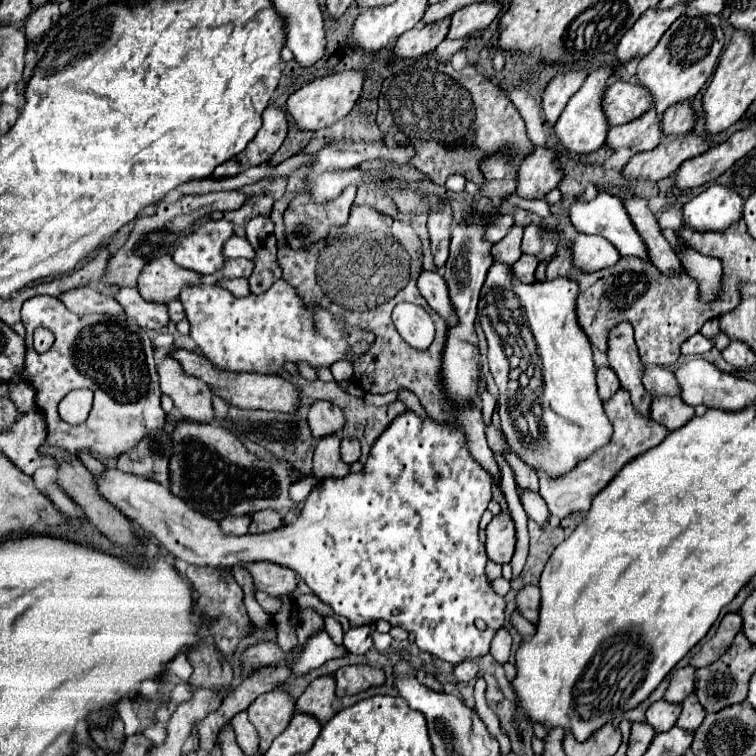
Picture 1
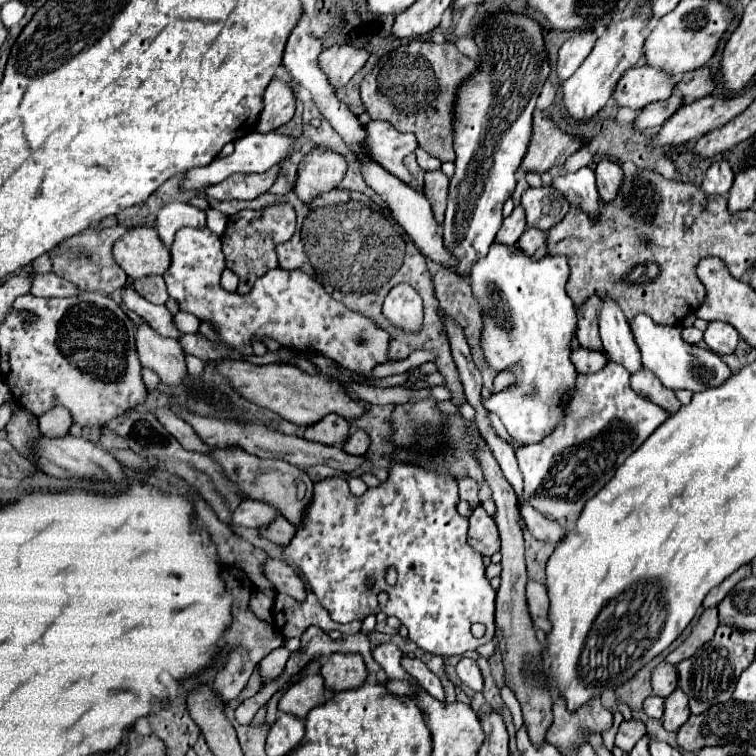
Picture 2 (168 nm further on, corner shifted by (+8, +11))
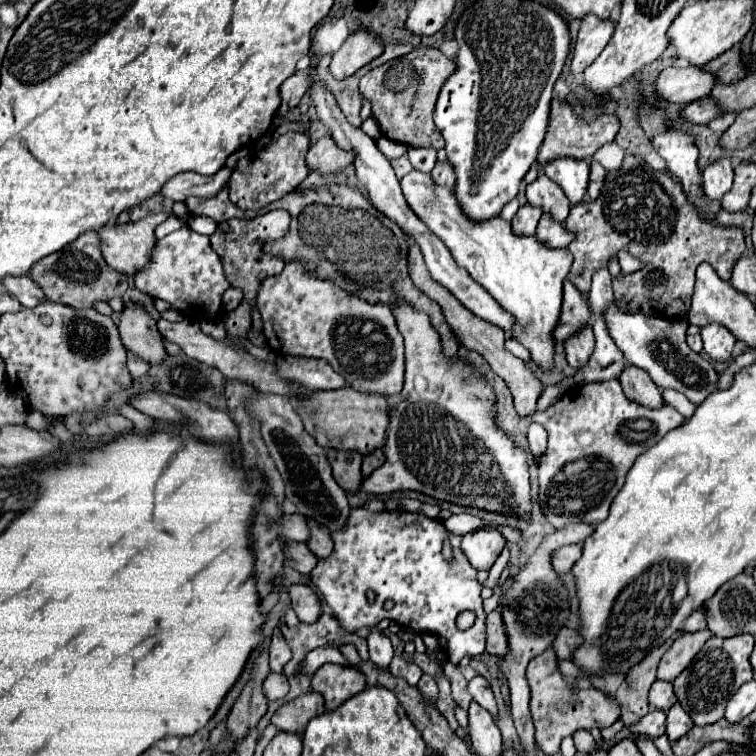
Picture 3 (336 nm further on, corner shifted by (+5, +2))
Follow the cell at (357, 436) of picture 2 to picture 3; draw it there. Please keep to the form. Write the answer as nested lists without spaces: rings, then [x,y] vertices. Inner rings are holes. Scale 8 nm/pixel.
[[[376,450],[376,452],[368,454],[368,456],[364,456],[364,462],[362,462],[362,476],[368,478],[384,460],[386,460],[386,458],[384,458],[382,450]]]

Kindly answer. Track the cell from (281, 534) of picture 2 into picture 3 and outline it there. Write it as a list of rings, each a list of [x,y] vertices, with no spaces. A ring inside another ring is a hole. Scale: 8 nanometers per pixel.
[[[292,542],[288,548],[286,548],[286,554],[290,556],[290,566],[294,570],[298,570],[300,574],[310,574],[312,568],[318,564],[318,558],[308,550],[306,544],[298,544],[298,542]]]

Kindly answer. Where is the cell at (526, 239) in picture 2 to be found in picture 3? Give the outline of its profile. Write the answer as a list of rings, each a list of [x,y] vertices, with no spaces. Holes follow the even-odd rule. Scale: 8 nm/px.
[[[544,214],[540,218],[536,236],[540,242],[544,242],[550,248],[566,248],[574,240],[574,234],[570,234],[570,230],[566,230],[566,226],[562,226],[562,222],[554,222],[554,218],[550,218],[550,214]]]

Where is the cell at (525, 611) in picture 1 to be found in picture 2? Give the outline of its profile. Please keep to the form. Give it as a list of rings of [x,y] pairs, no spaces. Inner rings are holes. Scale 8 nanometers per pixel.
[[[535,581],[527,583],[527,605],[529,605],[529,615],[531,615],[533,623],[547,633],[551,629],[551,623],[547,619],[549,599],[547,599],[545,585],[535,583]]]

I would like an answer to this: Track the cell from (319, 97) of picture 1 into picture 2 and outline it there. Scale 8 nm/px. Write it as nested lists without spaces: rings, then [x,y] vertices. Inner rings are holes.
[[[333,45],[321,53],[319,65],[337,91],[351,81],[351,77],[365,65],[367,57],[369,53],[365,49],[357,49],[351,45]]]

